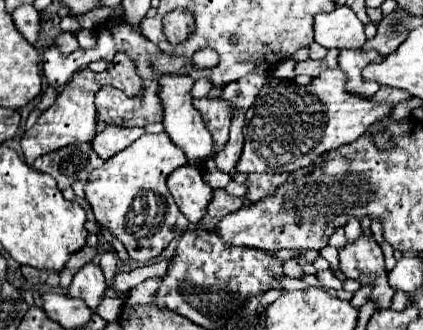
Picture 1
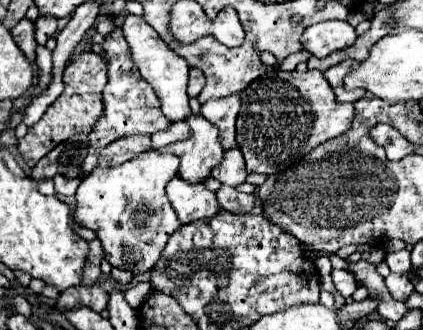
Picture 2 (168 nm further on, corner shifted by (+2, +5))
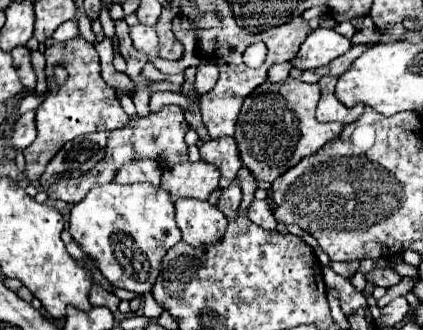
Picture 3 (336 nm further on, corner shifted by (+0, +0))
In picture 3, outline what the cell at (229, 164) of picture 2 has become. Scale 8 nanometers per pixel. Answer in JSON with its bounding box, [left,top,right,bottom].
[218,181,242,219]

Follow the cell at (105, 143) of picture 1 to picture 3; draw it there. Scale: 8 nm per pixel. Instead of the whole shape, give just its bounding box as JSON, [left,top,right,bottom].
[116,159,162,187]

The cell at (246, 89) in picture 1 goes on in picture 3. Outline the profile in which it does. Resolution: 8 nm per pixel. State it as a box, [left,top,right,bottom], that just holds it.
[200,137,242,187]

